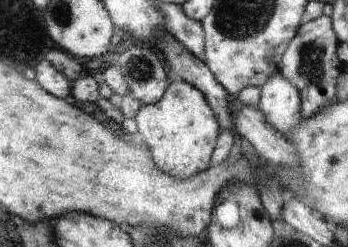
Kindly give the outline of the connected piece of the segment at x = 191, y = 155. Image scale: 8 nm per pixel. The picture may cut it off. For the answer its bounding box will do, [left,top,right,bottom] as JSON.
[135,79,218,180]

